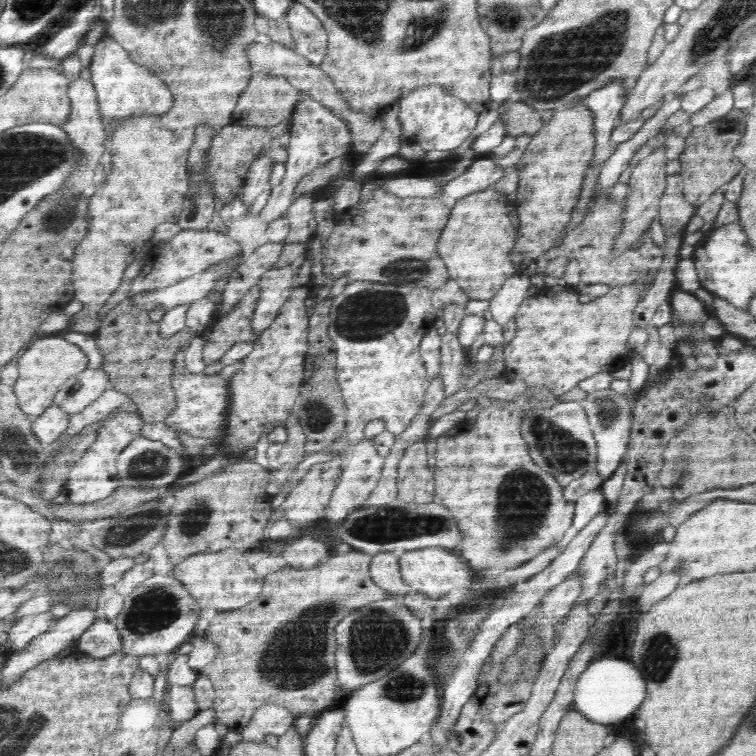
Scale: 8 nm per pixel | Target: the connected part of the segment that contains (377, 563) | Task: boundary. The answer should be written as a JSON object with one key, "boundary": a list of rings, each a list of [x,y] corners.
{"boundary":[[[380,552],[371,558],[369,573],[372,580],[390,595],[401,596],[412,592],[410,585],[404,582],[399,567],[399,553]]]}

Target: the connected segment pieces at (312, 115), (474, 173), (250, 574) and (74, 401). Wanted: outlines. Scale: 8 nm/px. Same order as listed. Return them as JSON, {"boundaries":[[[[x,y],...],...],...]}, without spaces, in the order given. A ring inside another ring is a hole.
{"boundaries":[[[[303,96],[295,106],[289,130],[291,133],[286,147],[288,158],[285,162],[284,178],[278,186],[272,188],[266,206],[259,212],[262,222],[266,224],[276,218],[287,216],[286,212],[294,202],[294,190],[306,174],[310,174],[314,168],[330,162],[333,158],[347,155],[351,147],[352,135],[348,123],[330,112],[327,104],[322,105],[313,100],[311,96]]],[[[481,155],[478,158],[482,160],[475,159],[460,176],[443,184],[442,198],[444,198],[444,204],[448,204],[450,208],[460,198],[492,187],[504,176],[505,169],[498,167],[492,160],[492,156]]],[[[234,548],[223,549],[219,552],[194,554],[194,556],[182,560],[180,564],[172,566],[172,573],[202,609],[212,608],[218,613],[236,610],[242,608],[244,604],[250,604],[254,598],[260,596],[262,586],[264,586],[262,584],[264,580],[253,571],[246,556]]],[[[86,368],[60,386],[54,404],[68,415],[80,413],[110,388],[110,377],[102,369]]]]}

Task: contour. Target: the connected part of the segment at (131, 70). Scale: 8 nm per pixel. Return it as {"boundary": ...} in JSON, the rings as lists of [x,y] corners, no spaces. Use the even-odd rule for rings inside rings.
{"boundary":[[[104,34],[102,38],[94,44],[95,54],[91,59],[90,71],[91,81],[96,89],[96,101],[102,113],[104,124],[115,122],[115,127],[129,119],[132,115],[146,113],[162,114],[170,110],[174,104],[174,97],[168,88],[165,87],[164,80],[158,75],[154,75],[144,67],[130,60],[128,52],[118,44],[112,37]]]}

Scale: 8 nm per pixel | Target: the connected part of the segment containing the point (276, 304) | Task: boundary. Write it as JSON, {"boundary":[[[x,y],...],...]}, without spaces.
{"boundary":[[[291,266],[272,268],[260,278],[260,296],[252,317],[252,333],[262,335],[274,322],[293,290],[295,274]]]}

